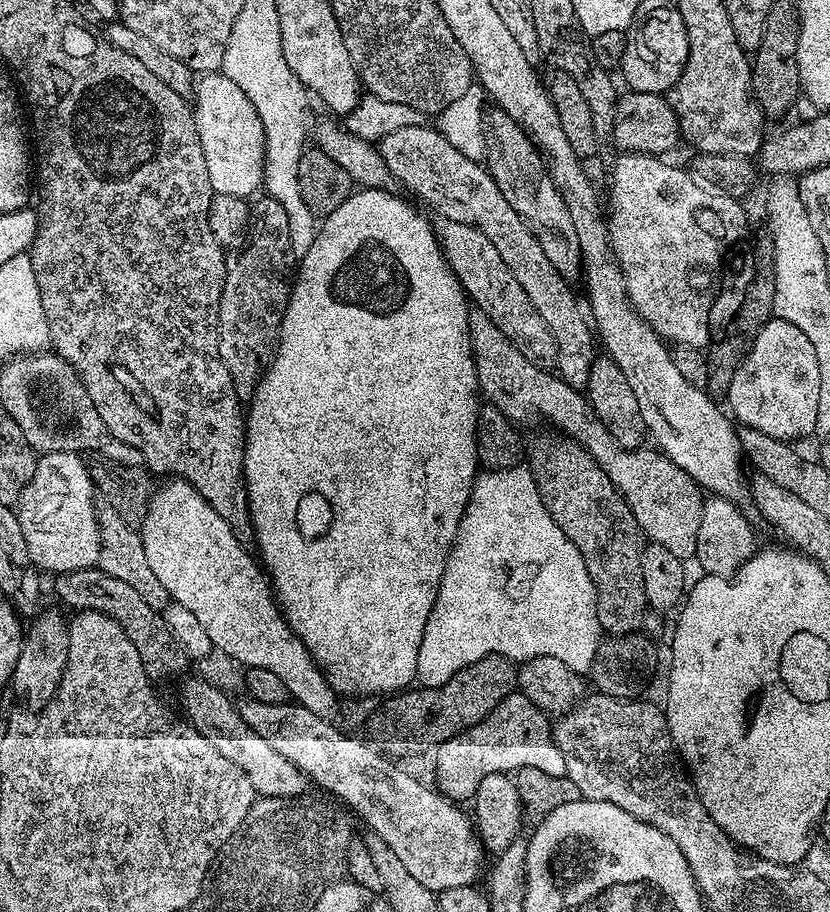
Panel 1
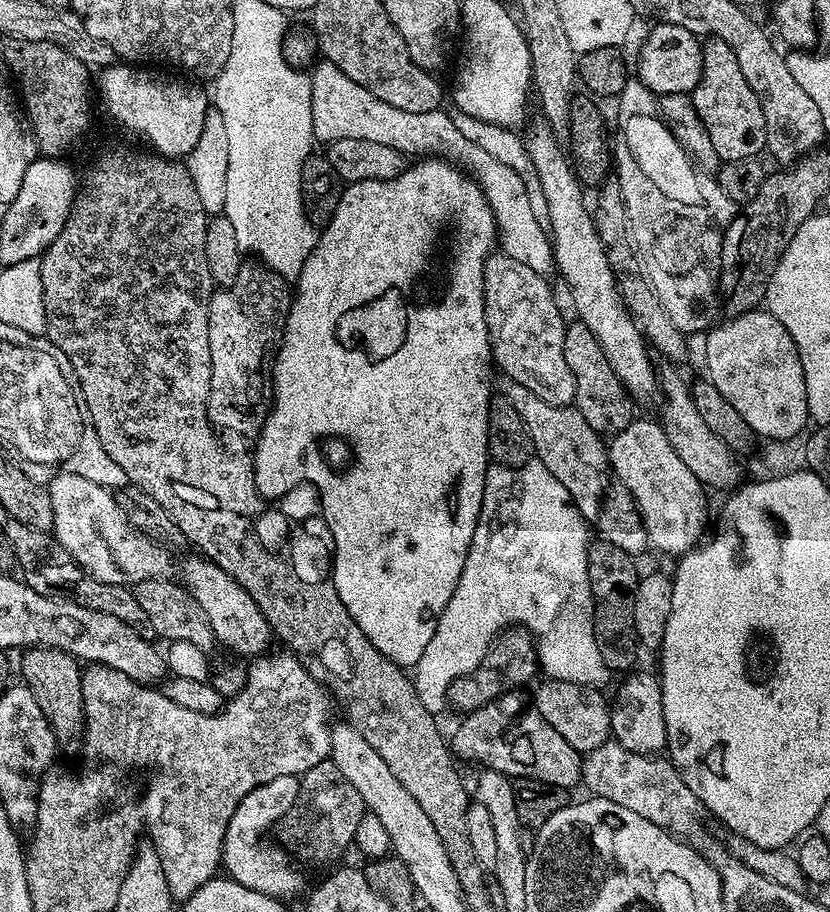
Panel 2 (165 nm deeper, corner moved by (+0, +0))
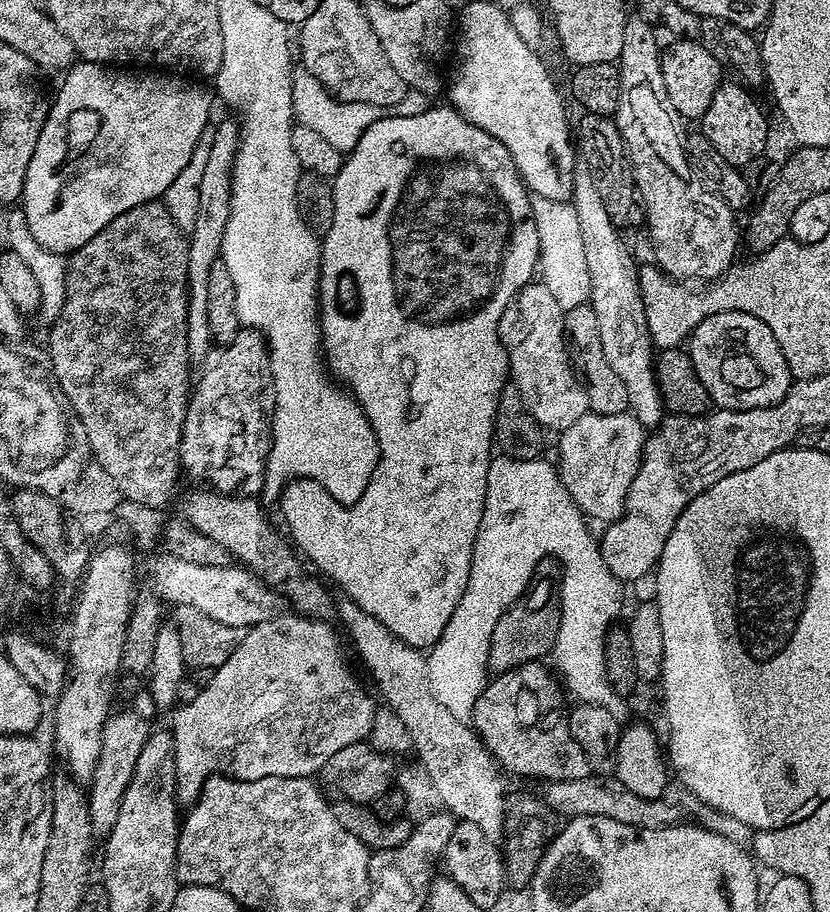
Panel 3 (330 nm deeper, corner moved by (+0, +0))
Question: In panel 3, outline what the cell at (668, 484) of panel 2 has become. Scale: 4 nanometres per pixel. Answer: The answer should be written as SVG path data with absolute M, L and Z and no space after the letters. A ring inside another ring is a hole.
M589 410L574 422L574 426L559 433L560 481L589 521L611 522L622 515L630 482L634 480L634 474L638 474L640 459L644 457L645 439L646 429L631 411L598 414Z

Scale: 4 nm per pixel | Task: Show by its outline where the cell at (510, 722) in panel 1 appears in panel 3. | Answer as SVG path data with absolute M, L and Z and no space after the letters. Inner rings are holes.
M533 662L493 675L484 685L479 698L472 701L471 727L488 747L497 765L504 770L509 768L516 776L533 776L539 782L586 778L590 775L588 759L582 746L572 740L565 709L560 709L564 704L564 696L566 697L565 689L554 675L553 669L543 668L544 666L543 663Z

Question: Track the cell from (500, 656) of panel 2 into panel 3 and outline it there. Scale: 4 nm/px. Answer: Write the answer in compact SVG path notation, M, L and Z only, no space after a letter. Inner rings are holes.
M533 579L528 585L528 591L519 596L498 618L494 626L494 634L490 638L490 654L488 655L488 667L493 673L509 672L523 664L543 661L544 655L551 653L556 646L558 638L558 626L560 625L560 593L557 581Z

